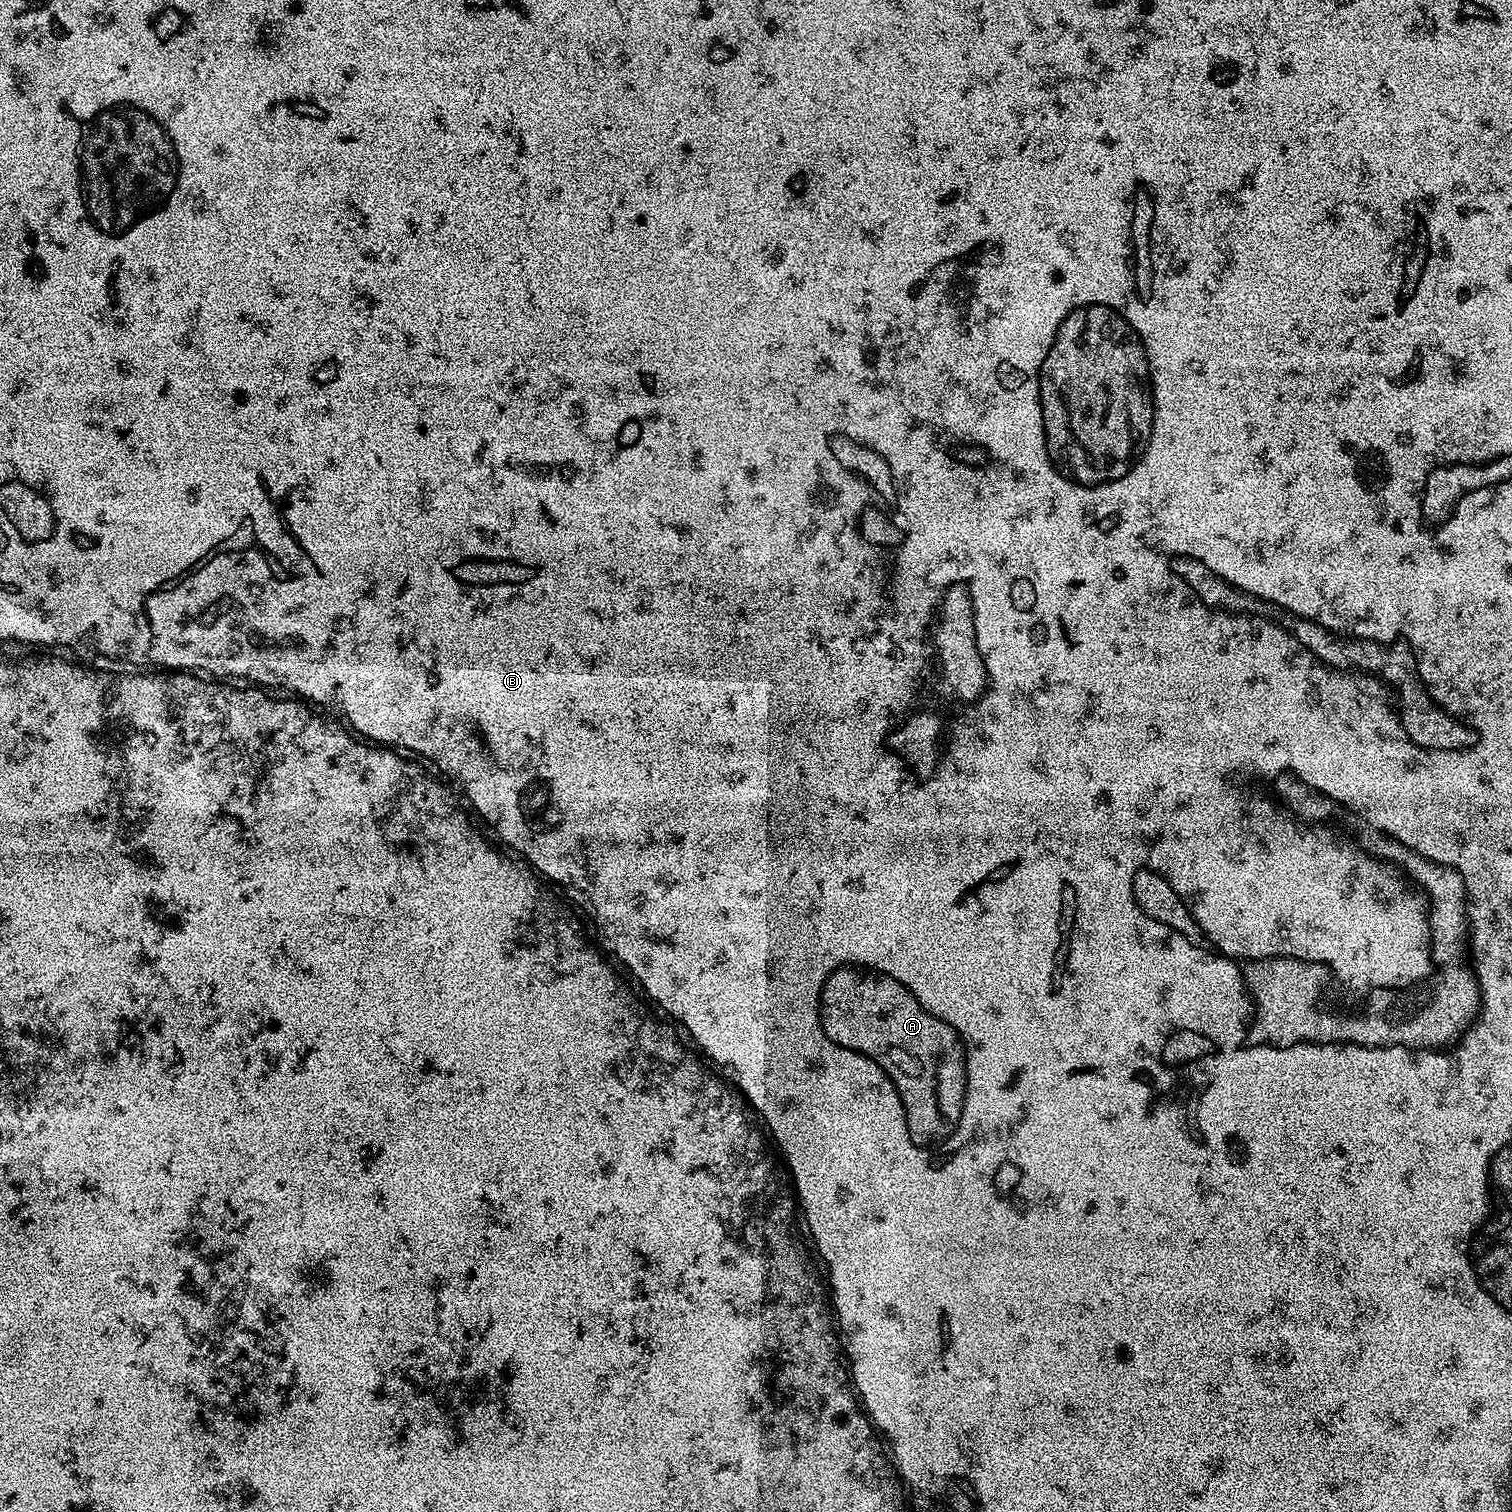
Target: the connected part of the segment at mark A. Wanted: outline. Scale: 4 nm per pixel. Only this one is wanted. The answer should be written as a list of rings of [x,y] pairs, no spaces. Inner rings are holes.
[[[860,966],[835,968],[822,986],[820,1006],[821,1009],[826,1010],[827,1015],[829,1012],[832,1016],[856,1016],[864,1008],[864,1020],[853,1022],[852,1033],[849,1034],[847,1043],[861,1056],[871,1058],[892,1079],[893,1086],[896,1087],[902,1098],[910,1138],[916,1147],[916,1160],[936,1160],[936,1156],[944,1156],[944,1152],[948,1152],[948,1144],[952,1144],[952,1136],[956,1136],[956,1132],[960,1132],[960,1124],[964,1124],[964,1112],[968,1112],[968,1092],[972,1092],[972,1064],[968,1064],[968,1040],[964,1040],[964,1032],[960,1032],[960,1028],[956,1028],[956,1024],[952,1024],[952,1020],[944,1020],[944,1016],[940,1016],[940,1008],[928,1008],[928,1004],[924,1004],[924,1000],[920,1000],[920,992],[912,992],[912,989],[902,986],[902,982],[890,978],[884,972],[865,970]]]

